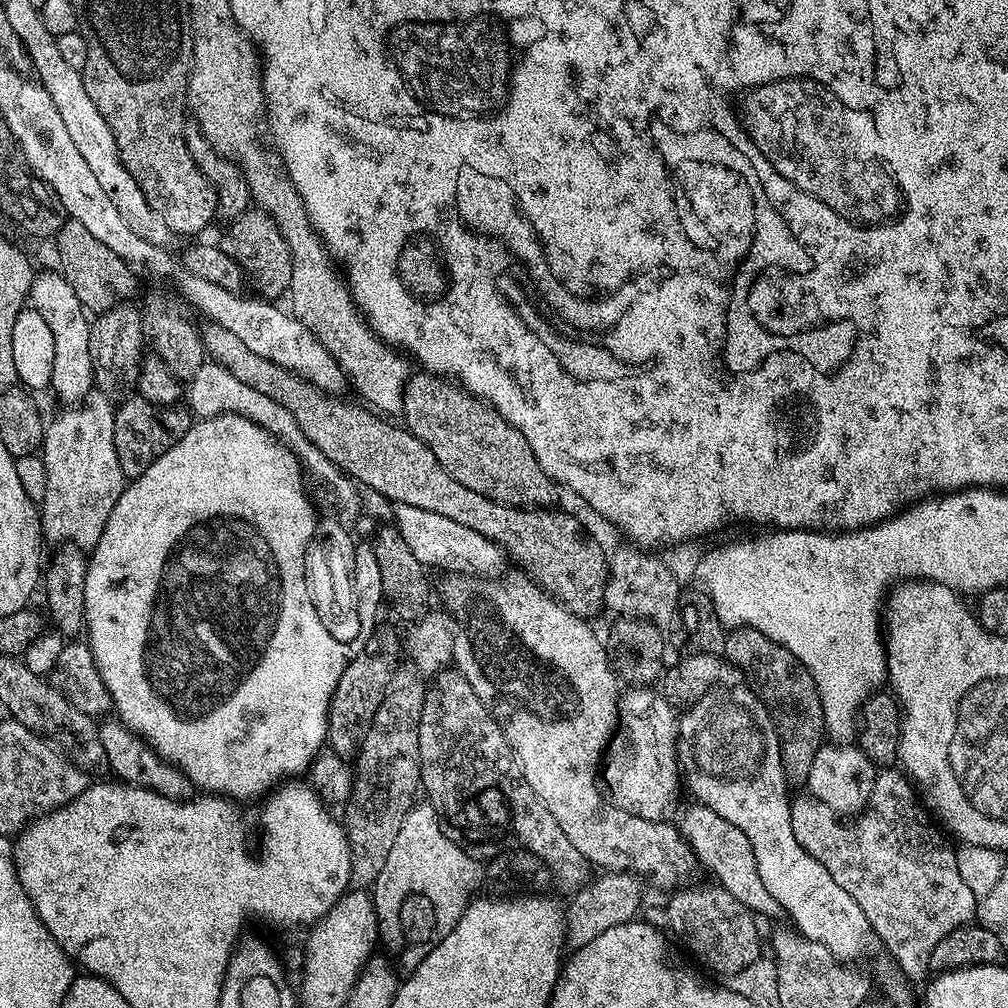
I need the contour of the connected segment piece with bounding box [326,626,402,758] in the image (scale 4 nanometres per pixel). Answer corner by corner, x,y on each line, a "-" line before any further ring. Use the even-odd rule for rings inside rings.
376,627
366,638
366,646
342,670
338,686
328,703
328,738
327,747
337,756
351,758
360,751
360,744
372,724
378,706
382,706
384,696
388,693
393,676
398,671
396,663
402,658
402,636
392,628

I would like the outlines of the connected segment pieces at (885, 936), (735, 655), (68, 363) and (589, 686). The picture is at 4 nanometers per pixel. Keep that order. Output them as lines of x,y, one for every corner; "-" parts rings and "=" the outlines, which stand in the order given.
888,766
877,771
867,808
851,822
845,822
815,796
803,795
793,795
790,800
794,838
798,838
802,847
826,866
830,878
834,878
834,882
838,882
838,886
842,886
842,890
862,906
862,914
866,914
881,945
886,952
888,948
897,966
909,976
907,979
923,981
930,972
930,954
934,954
934,946
954,930
965,927
978,912
977,896
966,882
962,882
962,874
958,874
957,849
948,845
949,837
934,823
918,799
912,781
899,767
=
753,627
731,629
725,635
723,655
743,673
747,687
751,688
757,698
768,708
778,734
779,753
782,754
785,776
791,783
805,783
814,764
814,757
823,747
826,738
821,698
817,687
814,686
813,678
785,647
774,642
773,639
767,638
766,634
762,634
760,630
754,630
=
37,271
32,278
32,288
28,292
30,307
42,314
46,326
50,326
50,334
54,334
54,374
52,375
51,391
56,391
56,396
68,406
75,406
93,391
94,377
92,375
92,359
90,358
90,323
89,313
80,305
70,282
59,271
=
452,574
447,578
438,592
444,595
443,607
451,613
453,619
456,620
456,637
454,638
454,648
452,659
454,661
455,671
460,672
466,678
466,682
470,682
470,686
474,686
474,694
478,694
478,698
484,707
487,708
493,718
498,722
498,726
504,732
506,742
512,748
512,754
515,763
518,765
519,775
524,783
530,786
532,795
550,814
554,814
554,822
558,822
558,826
562,826
562,834
566,834
566,838
570,838
570,846
574,846
574,850
578,850
578,854
582,854
588,859
589,865
600,867
604,872
630,872
635,873
641,881
653,884
656,888
670,888
676,890
685,883
684,880
692,871
697,871
698,861
692,848
681,836
679,827
668,824
659,824
656,818
648,816
636,816
634,813
625,810
623,807
615,808
612,804
607,804
600,797
600,792
596,789
596,763
600,760
600,751
604,748
604,743
608,740
608,735
612,732
612,723
615,725
618,720
618,692
616,696
616,684
618,685
618,677
612,670
612,665
608,658
608,649
605,641
596,637
596,632
587,623
585,617
576,616
569,608
556,603
539,584
533,582
527,575
521,576
505,575
503,578
481,578
476,574

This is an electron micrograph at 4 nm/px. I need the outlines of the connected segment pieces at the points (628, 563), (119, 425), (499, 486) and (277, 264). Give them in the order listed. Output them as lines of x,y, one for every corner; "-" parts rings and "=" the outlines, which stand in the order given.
639,546
620,548
608,556
608,581
604,583
607,603
616,604
617,613
628,618
648,620
657,628
667,629
667,624
677,619
682,585
676,576
659,560
659,555
=
132,394
129,400
124,400
116,408
114,418
114,450
118,450
118,466
122,466
122,474
129,480
137,480
178,438
186,434
194,423
194,416
187,407
165,406
146,402
138,394
=
420,370
409,375
408,383
404,386
403,423
409,432
414,433
424,445
432,451
434,458
462,486
469,490
478,490
486,498
503,504
517,506
552,506
558,493
556,481
551,480
538,466
538,458
534,458
534,450
530,450
530,442
515,428
498,414
486,400
479,400
472,392
461,388
459,383
451,379
438,376
434,372
=
252,206
243,212
237,220
227,225
224,237
218,240
218,246
230,258
240,263
241,269
259,295
269,302
279,301
279,296
289,291
292,286
292,251
286,246
286,238
282,236
276,220
269,212

